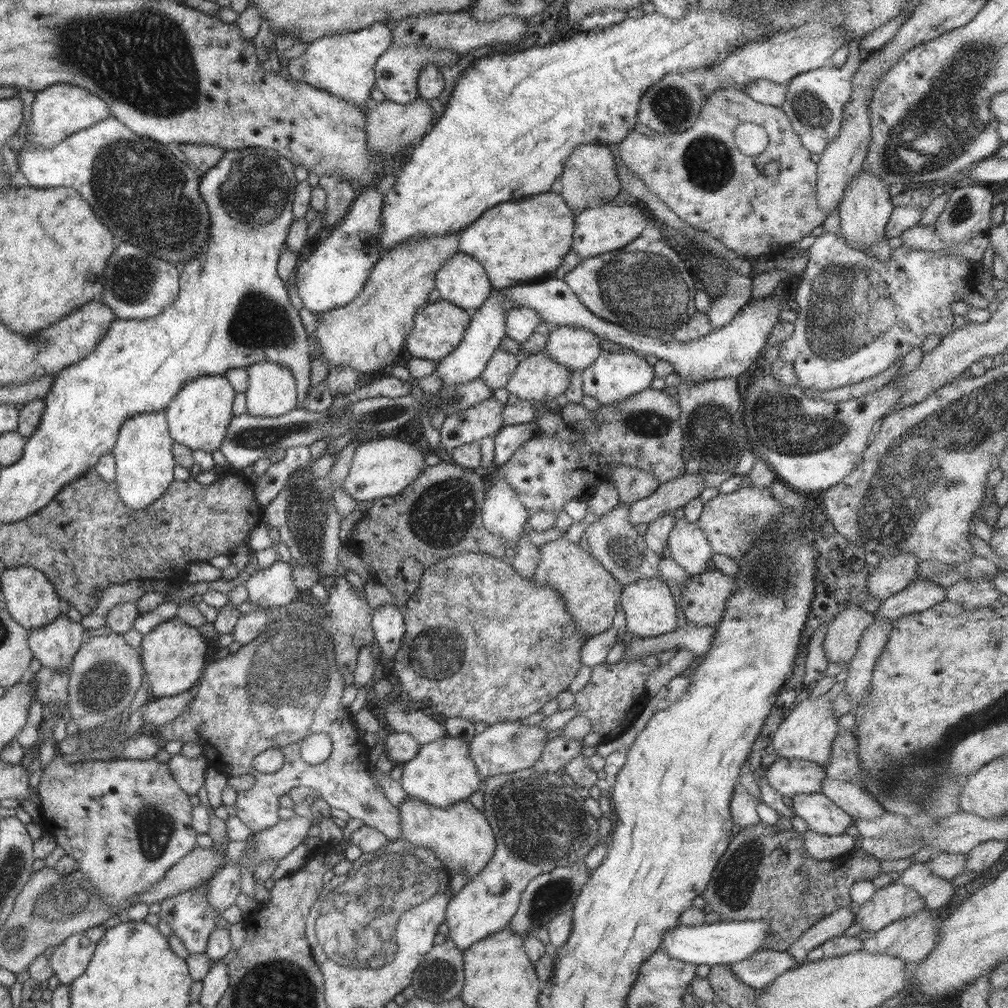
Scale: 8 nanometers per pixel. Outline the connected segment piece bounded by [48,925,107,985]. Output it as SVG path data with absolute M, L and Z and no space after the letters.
M103 925L88 928L70 935L64 943L56 947L48 962L60 983L70 985L77 976L84 974L106 931L107 928Z

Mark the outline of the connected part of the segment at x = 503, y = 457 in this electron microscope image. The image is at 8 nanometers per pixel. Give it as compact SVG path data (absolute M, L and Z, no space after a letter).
M536 421L524 424L504 425L495 436L495 457L494 464L504 466L508 459L529 440L537 436L544 436L540 425Z

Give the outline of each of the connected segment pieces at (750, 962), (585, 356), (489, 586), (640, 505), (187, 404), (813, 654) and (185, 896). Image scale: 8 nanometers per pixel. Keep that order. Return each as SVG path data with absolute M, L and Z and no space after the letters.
M763 949L746 960L728 964L731 971L742 983L752 988L766 988L785 972L796 968L799 962L788 952Z
M560 325L550 333L542 354L572 370L589 368L600 357L600 338L586 328Z
M464 551L458 556L450 556L446 560L440 560L432 566L428 566L428 570L423 572L420 588L414 591L414 594L407 600L407 604L403 606L405 635L396 656L393 658L396 678L400 680L402 690L410 696L414 706L426 709L430 714L436 712L436 714L442 714L447 718L459 716L475 723L485 722L489 726L497 722L526 718L540 711L547 701L556 697L561 691L567 690L583 665L581 648L585 645L587 636L577 627L564 603L565 600L557 588L550 585L539 585L534 579L524 578L511 565L510 559L496 558L481 552Z
M704 472L684 474L670 482L661 484L648 498L630 505L629 519L635 527L651 523L656 517L668 511L683 507L688 501L699 497L706 488Z
M223 375L198 376L184 383L165 411L170 436L175 442L192 450L204 450L209 453L218 450L234 416L232 410L236 394L231 382Z
M822 623L814 630L808 642L805 677L803 681L807 688L811 687L811 684L815 685L816 682L824 676L824 672L826 672L826 668L828 668L828 663L831 662L828 656L826 656L823 647L828 627L829 623Z
M206 880L202 886L198 886L194 890L166 897L159 902L161 904L159 918L166 920L173 934L180 938L191 954L202 954L206 951L209 936L217 929L216 922L218 922L218 917L222 915L208 902L208 885L210 882L211 880Z

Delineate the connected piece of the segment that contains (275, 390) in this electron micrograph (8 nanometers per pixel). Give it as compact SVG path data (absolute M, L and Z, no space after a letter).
M262 361L247 368L248 414L278 417L297 408L298 392L292 372L277 363Z

